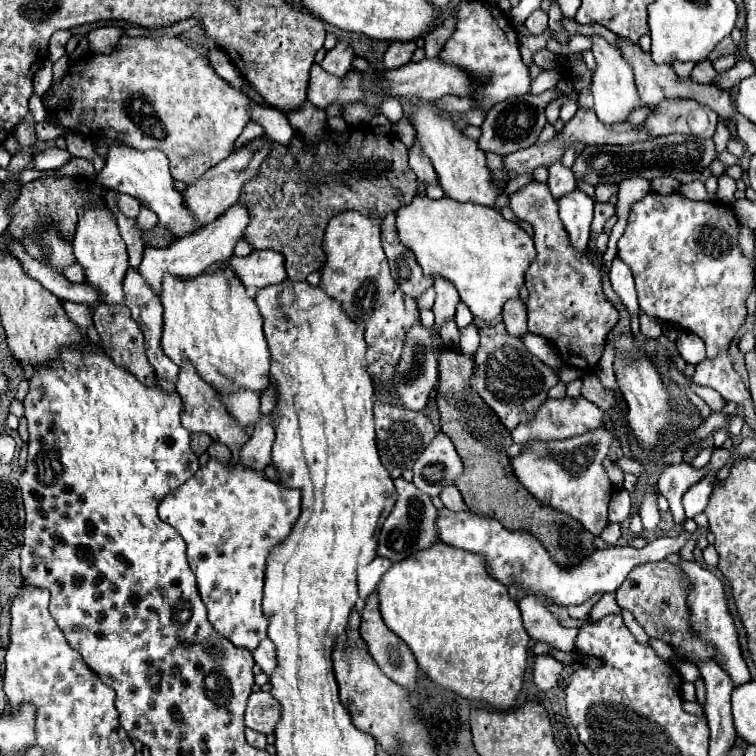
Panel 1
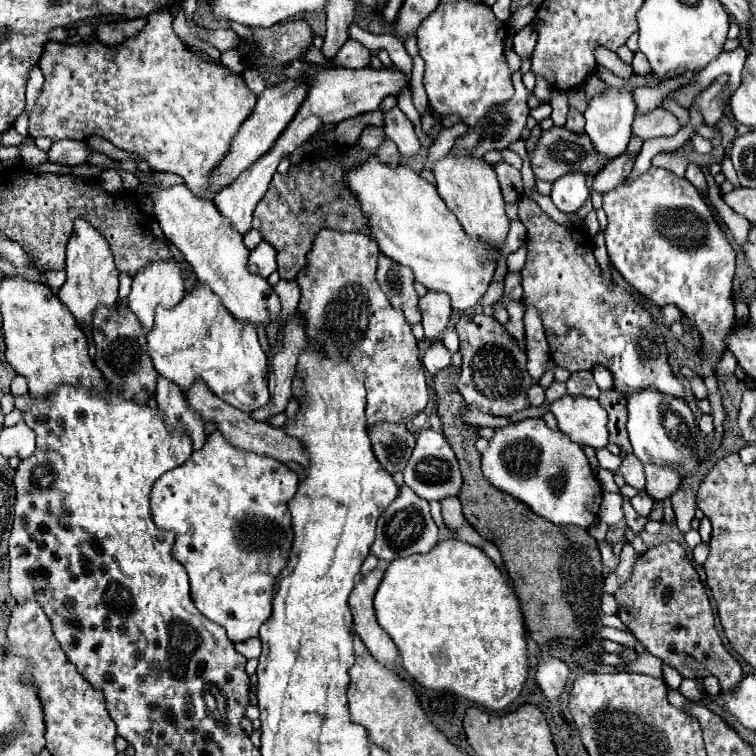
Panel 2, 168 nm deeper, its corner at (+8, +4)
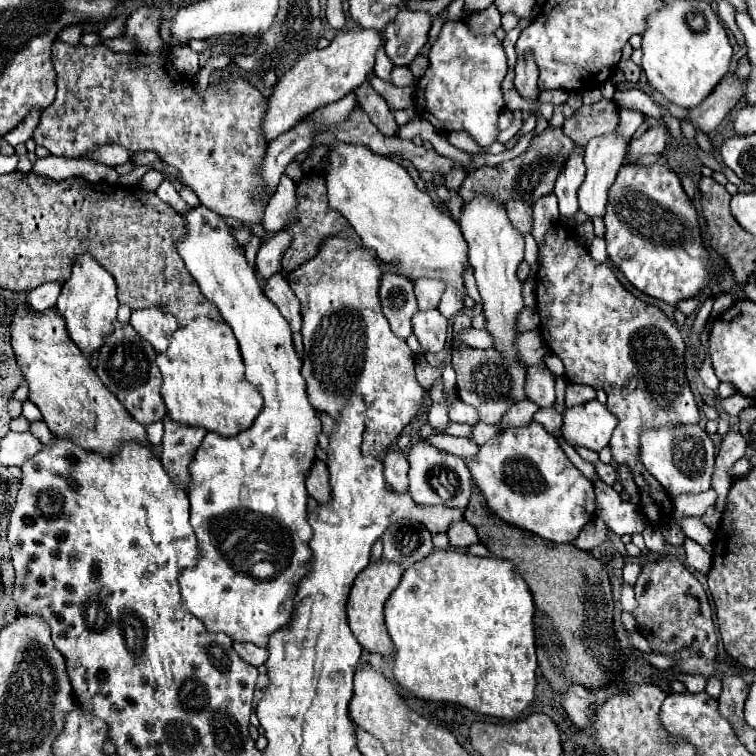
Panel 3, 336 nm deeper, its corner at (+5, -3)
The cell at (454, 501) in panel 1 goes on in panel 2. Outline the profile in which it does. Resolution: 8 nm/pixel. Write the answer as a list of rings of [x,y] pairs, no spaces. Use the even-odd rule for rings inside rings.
[[[450,496],[448,500],[440,500],[442,504],[442,516],[444,516],[444,524],[450,530],[456,530],[458,526],[464,524],[464,516],[462,516],[462,506],[460,500],[456,496]]]

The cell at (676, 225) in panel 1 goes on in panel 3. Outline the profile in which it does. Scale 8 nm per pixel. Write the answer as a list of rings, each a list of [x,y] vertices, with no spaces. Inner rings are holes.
[[[663,163],[653,165],[621,165],[615,183],[609,189],[607,213],[603,217],[607,233],[605,241],[609,245],[609,259],[623,271],[623,275],[643,293],[657,297],[665,303],[679,303],[683,299],[703,295],[703,289],[711,283],[715,273],[713,261],[701,245],[701,233],[697,223],[697,211],[689,197],[685,195],[681,181],[675,171]]]

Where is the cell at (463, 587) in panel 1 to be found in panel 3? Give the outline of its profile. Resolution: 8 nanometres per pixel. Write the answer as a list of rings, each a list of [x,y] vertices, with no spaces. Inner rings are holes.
[[[439,549],[433,551],[427,559],[421,559],[419,563],[411,565],[405,569],[399,587],[393,591],[389,601],[385,603],[385,625],[387,631],[395,643],[395,665],[393,665],[393,675],[397,683],[413,693],[415,697],[423,701],[441,701],[441,703],[459,703],[475,713],[489,715],[489,717],[499,717],[499,719],[515,719],[531,701],[533,701],[533,691],[535,691],[535,669],[537,669],[537,657],[535,657],[535,627],[533,627],[533,613],[535,613],[535,603],[531,603],[531,591],[523,577],[515,571],[515,565],[509,559],[501,559],[495,555],[487,557],[475,557],[467,555],[457,549]]]

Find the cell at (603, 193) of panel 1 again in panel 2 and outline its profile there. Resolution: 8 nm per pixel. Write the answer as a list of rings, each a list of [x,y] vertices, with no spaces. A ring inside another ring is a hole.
[[[624,152],[624,154],[620,154],[620,156],[616,156],[600,174],[594,176],[594,180],[592,180],[592,190],[604,194],[604,192],[608,192],[608,190],[612,190],[612,188],[624,184],[624,180],[626,180],[626,176],[630,174],[632,166],[634,166],[634,158],[632,158],[630,154]]]

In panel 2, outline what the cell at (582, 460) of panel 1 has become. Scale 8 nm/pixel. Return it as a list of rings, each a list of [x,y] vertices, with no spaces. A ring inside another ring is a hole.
[[[526,418],[516,424],[498,428],[490,440],[490,446],[482,454],[482,472],[496,488],[512,494],[520,502],[528,504],[536,514],[554,524],[576,524],[588,528],[598,520],[602,490],[584,454],[584,446],[572,442],[564,432],[548,428],[542,418]]]

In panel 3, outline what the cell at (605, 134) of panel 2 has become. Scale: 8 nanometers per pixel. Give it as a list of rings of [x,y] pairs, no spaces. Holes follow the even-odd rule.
[[[615,131],[609,133],[609,135],[601,135],[601,137],[595,137],[587,143],[585,147],[585,167],[587,167],[587,175],[585,175],[585,181],[581,183],[579,187],[579,211],[583,211],[589,219],[593,217],[603,217],[605,215],[605,205],[607,205],[607,193],[609,193],[609,187],[613,185],[615,181],[615,175],[619,171],[619,167],[623,165],[625,161],[625,149],[627,149],[627,141],[623,137],[619,137]]]

